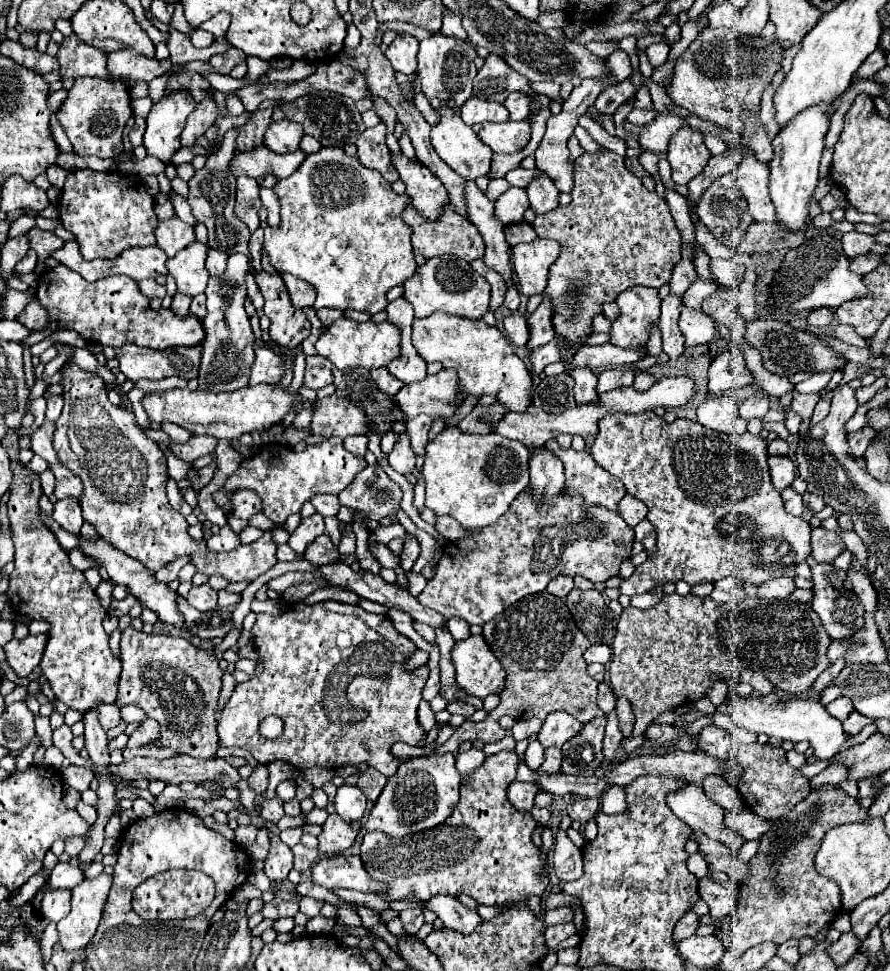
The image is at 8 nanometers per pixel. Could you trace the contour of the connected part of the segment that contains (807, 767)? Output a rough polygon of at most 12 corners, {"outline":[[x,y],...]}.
{"outline":[[807,760],[799,774],[805,778],[817,776],[829,765],[829,760]]}

